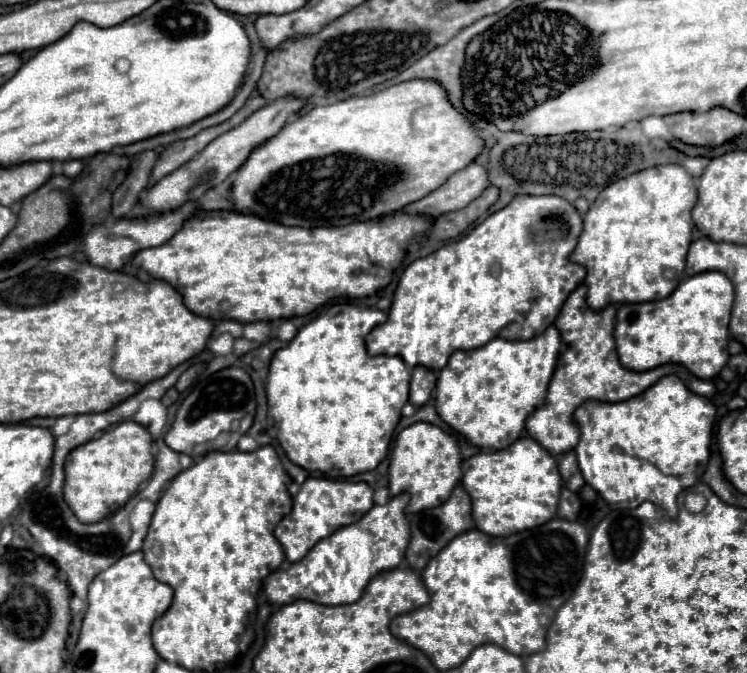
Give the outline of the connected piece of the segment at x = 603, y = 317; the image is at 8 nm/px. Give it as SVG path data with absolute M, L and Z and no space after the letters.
M580 284L568 296L554 322L554 326L560 332L565 350L560 352L544 404L538 406L526 420L528 434L534 440L538 440L552 456L562 456L576 448L578 428L572 422L572 414L586 400L622 402L622 400L642 394L646 388L650 388L654 382L658 382L666 374L676 374L686 384L686 388L690 388L694 394L698 394L702 398L712 398L716 392L714 382L692 376L680 364L664 364L664 366L658 366L658 368L646 370L646 372L630 372L630 370L622 368L622 364L618 362L614 339L616 313L616 306L608 306L600 312L590 310L586 303L586 286Z

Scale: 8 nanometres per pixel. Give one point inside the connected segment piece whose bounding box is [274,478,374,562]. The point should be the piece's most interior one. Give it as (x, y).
(322, 506)

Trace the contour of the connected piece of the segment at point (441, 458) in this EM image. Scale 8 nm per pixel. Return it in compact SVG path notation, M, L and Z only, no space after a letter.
M416 422L408 428L404 428L394 442L392 460L388 468L390 478L390 496L398 496L402 492L410 494L410 502L406 506L406 514L422 512L426 508L436 508L438 504L444 504L454 490L454 486L462 478L460 470L460 450L456 444L456 438L442 428L428 424L428 422Z

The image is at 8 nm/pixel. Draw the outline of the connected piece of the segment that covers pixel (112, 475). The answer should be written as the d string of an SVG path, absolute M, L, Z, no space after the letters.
M124 420L116 428L106 430L100 438L74 448L66 456L64 500L78 520L86 524L100 522L108 514L120 510L138 492L140 484L152 476L152 470L154 458L150 432L134 420Z

